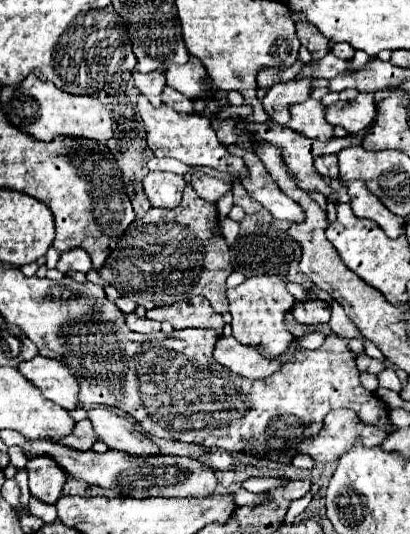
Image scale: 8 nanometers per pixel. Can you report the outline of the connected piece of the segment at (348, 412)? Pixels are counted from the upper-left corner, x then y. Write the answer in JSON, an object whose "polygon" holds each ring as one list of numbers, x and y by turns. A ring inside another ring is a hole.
{"polygon":[[352,409,333,410,325,416,319,436,297,444,295,454,309,454,319,462,331,462,345,454,359,436,365,446,379,446,387,438,387,432,363,423]]}

